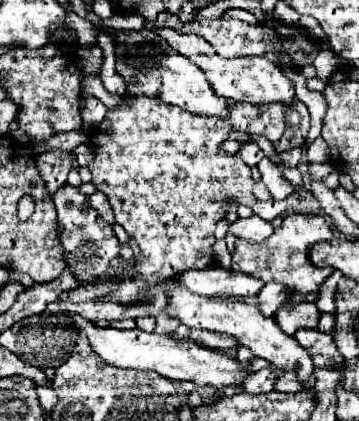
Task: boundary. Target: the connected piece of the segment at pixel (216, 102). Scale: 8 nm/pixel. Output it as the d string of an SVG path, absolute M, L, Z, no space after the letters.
M152 30L120 32L116 40L116 72L122 74L130 96L158 98L164 104L178 106L192 114L206 114L224 118L228 110L228 98L216 96L202 70L186 56L178 54L164 38Z

